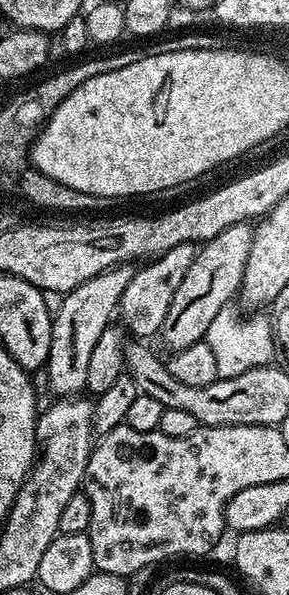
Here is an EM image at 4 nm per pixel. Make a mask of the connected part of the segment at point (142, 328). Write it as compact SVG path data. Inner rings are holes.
M194 244L175 245L175 249L165 251L152 261L146 262L142 271L134 270L131 281L127 281L127 289L123 289L119 304L119 319L122 319L120 322L130 336L149 337L145 335L156 336L160 332L167 317L167 309L171 309L175 292L179 289L183 277L187 277L187 269L191 269L191 261L197 253L198 248Z

